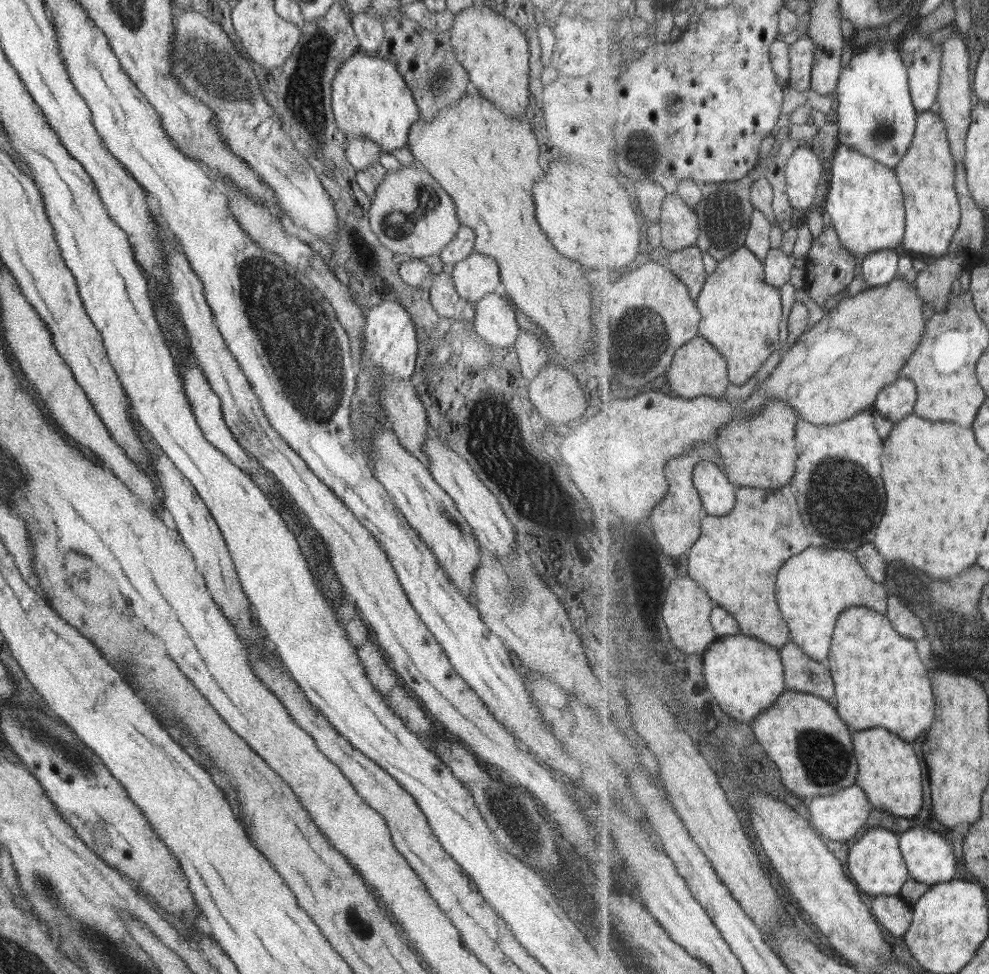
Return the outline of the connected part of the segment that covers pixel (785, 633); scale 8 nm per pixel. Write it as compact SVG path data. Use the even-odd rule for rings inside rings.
M792 485L773 489L740 486L738 500L737 507L732 514L710 515L705 518L704 536L692 548L692 554L690 554L690 570L692 570L692 576L700 584L704 584L716 600L718 600L718 586L720 586L720 603L739 618L744 633L748 635L752 632L760 639L783 648L794 641L794 632L782 610L780 600L776 598L778 574L792 556L813 546L812 534L808 526L804 524L800 498L794 494Z

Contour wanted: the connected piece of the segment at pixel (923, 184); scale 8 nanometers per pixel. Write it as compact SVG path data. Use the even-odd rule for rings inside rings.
M921 111L914 144L897 166L907 196L908 232L904 250L925 254L946 254L962 226L963 204L957 187L958 160L949 129L941 113Z

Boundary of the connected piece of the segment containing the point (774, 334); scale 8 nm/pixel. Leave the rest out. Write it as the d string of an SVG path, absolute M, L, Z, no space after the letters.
M742 247L740 251L719 262L717 269L711 274L704 292L697 300L706 320L702 322L701 335L712 341L715 346L729 358L731 380L737 385L750 382L764 364L772 358L772 354L782 346L782 320L786 316L782 287L768 280L767 264L750 247Z

